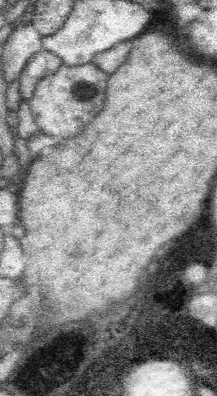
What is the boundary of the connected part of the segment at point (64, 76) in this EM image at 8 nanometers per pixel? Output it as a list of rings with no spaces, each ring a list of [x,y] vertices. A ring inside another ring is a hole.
[[[89,63],[89,65],[81,65],[81,67],[65,67],[61,65],[57,69],[57,73],[47,75],[39,81],[33,97],[31,97],[31,111],[35,117],[35,123],[41,127],[43,133],[61,139],[75,139],[79,133],[83,133],[83,129],[89,125],[89,121],[93,121],[105,107],[105,97],[107,97],[107,83],[109,83],[109,75],[105,71],[101,71],[97,65]],[[77,85],[93,85],[97,89],[97,93],[89,99],[77,97],[75,95],[75,87]]]

